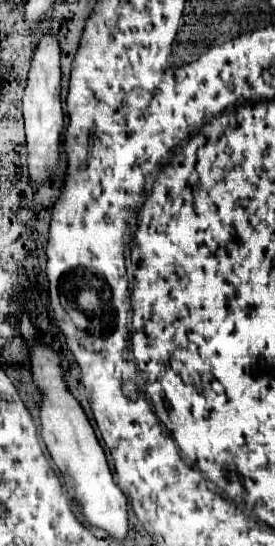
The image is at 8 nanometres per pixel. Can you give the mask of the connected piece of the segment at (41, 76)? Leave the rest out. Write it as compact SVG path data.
M46 32L32 54L28 84L22 100L24 120L26 120L26 148L28 148L28 166L30 178L42 184L46 178L52 178L54 168L60 160L60 132L64 126L64 114L60 104L60 44L52 32Z

